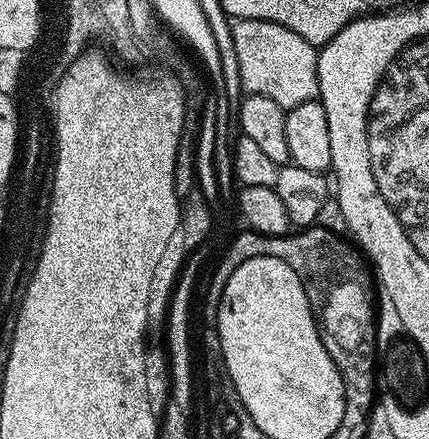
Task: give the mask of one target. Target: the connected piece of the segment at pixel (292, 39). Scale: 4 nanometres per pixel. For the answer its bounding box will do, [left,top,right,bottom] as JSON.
[231,18,318,110]

